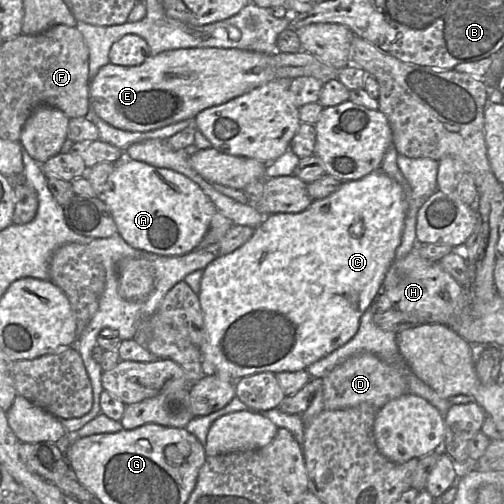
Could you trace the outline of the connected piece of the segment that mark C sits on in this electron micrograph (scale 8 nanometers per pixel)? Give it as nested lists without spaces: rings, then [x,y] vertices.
[[[378,169],[359,180],[343,182],[334,193],[314,200],[302,212],[264,215],[264,222],[256,227],[254,234],[244,245],[231,253],[216,257],[203,270],[198,298],[204,316],[204,341],[199,349],[205,376],[216,375],[224,381],[238,381],[262,372],[278,374],[302,371],[348,343],[357,333],[362,315],[382,292],[385,275],[395,261],[396,250],[401,244],[406,211],[403,187]]]

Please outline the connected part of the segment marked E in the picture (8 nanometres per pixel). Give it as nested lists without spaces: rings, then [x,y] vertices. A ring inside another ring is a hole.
[[[186,48],[150,55],[141,65],[108,63],[90,80],[90,108],[108,124],[126,131],[145,132],[185,119],[194,119],[202,110],[220,105],[276,79],[270,56],[239,49]]]

